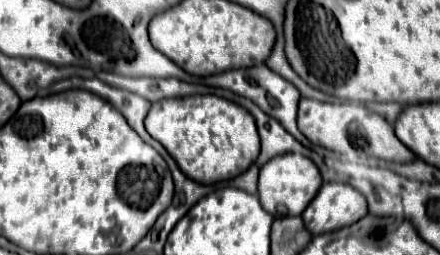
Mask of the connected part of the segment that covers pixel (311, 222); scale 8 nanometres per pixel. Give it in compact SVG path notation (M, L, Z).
M329 182L321 186L301 218L307 230L317 236L339 230L343 226L351 226L351 222L357 222L363 218L363 214L367 214L367 200L361 192L349 184Z

